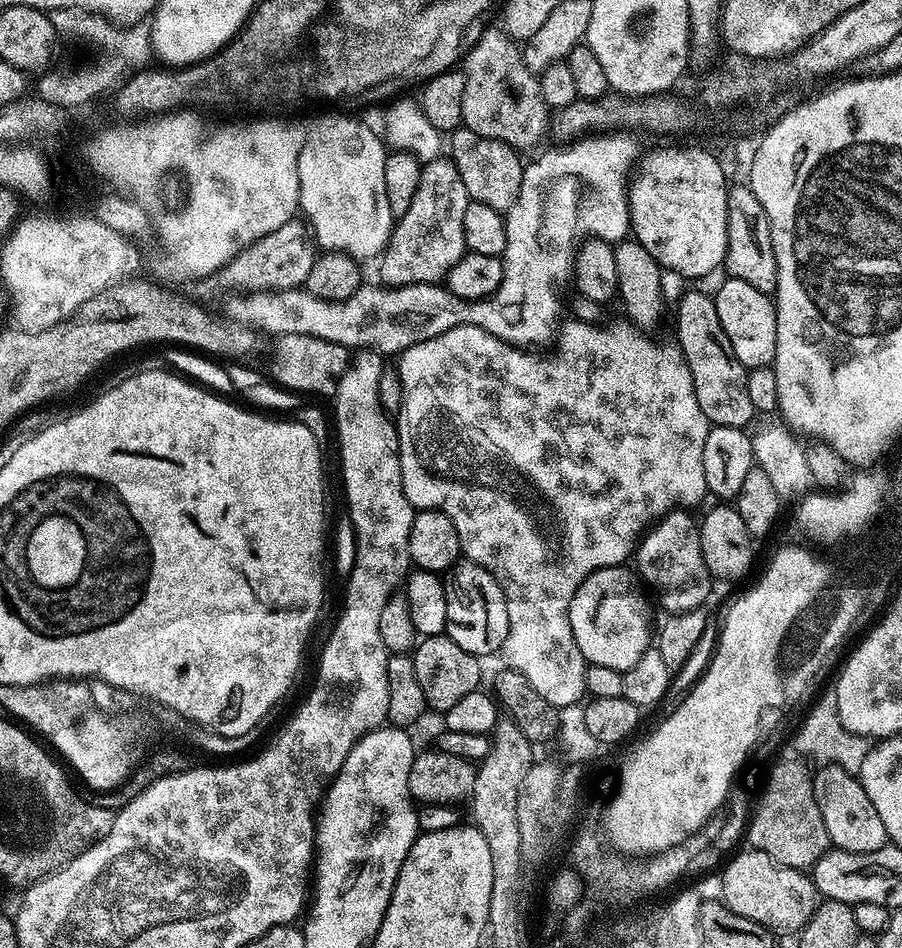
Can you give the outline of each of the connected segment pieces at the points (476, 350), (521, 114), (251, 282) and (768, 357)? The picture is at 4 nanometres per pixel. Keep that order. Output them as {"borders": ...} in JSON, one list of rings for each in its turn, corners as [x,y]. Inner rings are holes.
{"borders":[[[[574,320],[567,324],[563,325],[558,334],[560,353],[549,360],[532,356],[536,354],[517,348],[515,344],[502,342],[494,338],[494,334],[486,334],[486,330],[470,324],[459,324],[446,330],[446,334],[438,334],[438,338],[430,338],[426,342],[410,346],[398,356],[404,405],[400,407],[394,420],[400,439],[402,490],[406,498],[417,510],[435,510],[446,514],[446,518],[454,522],[461,553],[482,566],[504,587],[504,597],[508,600],[508,633],[502,649],[503,663],[518,670],[518,674],[522,674],[526,682],[530,682],[530,686],[534,686],[534,690],[538,690],[538,694],[542,694],[542,698],[546,698],[546,702],[550,702],[558,710],[565,710],[571,704],[579,705],[586,696],[586,661],[582,650],[578,650],[578,642],[574,642],[568,613],[578,586],[590,574],[603,568],[619,568],[627,561],[624,560],[627,556],[629,559],[641,531],[640,523],[648,515],[656,511],[659,513],[672,505],[692,506],[688,504],[696,504],[706,496],[708,487],[706,470],[702,470],[702,450],[706,450],[710,427],[706,414],[702,414],[698,406],[694,382],[679,347],[662,348],[651,340],[651,335],[637,331],[632,326],[599,328],[598,325],[587,324],[584,320]]],[[[488,28],[464,57],[462,71],[467,78],[462,102],[462,122],[466,128],[517,150],[543,142],[544,135],[550,132],[550,109],[542,98],[537,73],[526,66],[519,43],[503,29]]],[[[293,218],[278,226],[278,230],[255,240],[249,248],[242,249],[219,272],[207,277],[203,284],[212,292],[218,291],[219,288],[224,292],[237,288],[242,292],[240,294],[285,292],[291,288],[298,288],[304,285],[310,274],[310,266],[314,259],[312,248],[314,249],[314,244],[305,221]]],[[[731,278],[714,292],[718,322],[722,322],[722,330],[726,330],[726,338],[730,338],[730,346],[734,346],[734,358],[742,362],[746,369],[769,367],[776,359],[776,343],[778,342],[778,322],[773,297],[762,290],[754,290],[750,282],[742,282]]]]}

